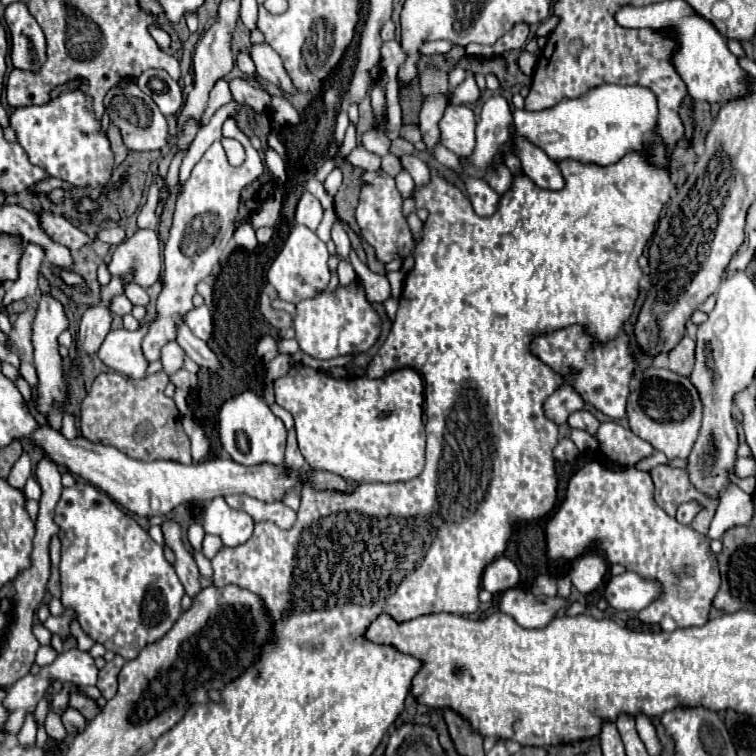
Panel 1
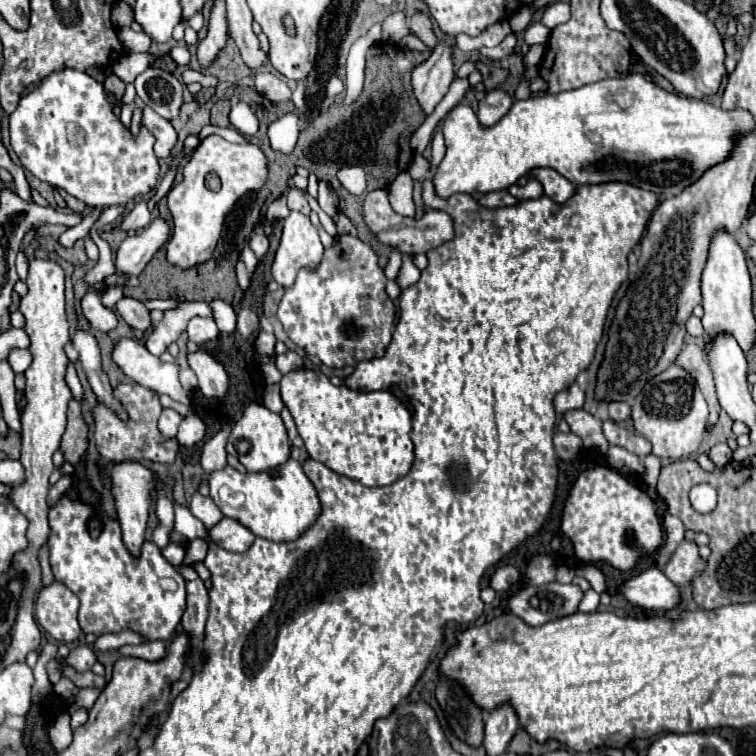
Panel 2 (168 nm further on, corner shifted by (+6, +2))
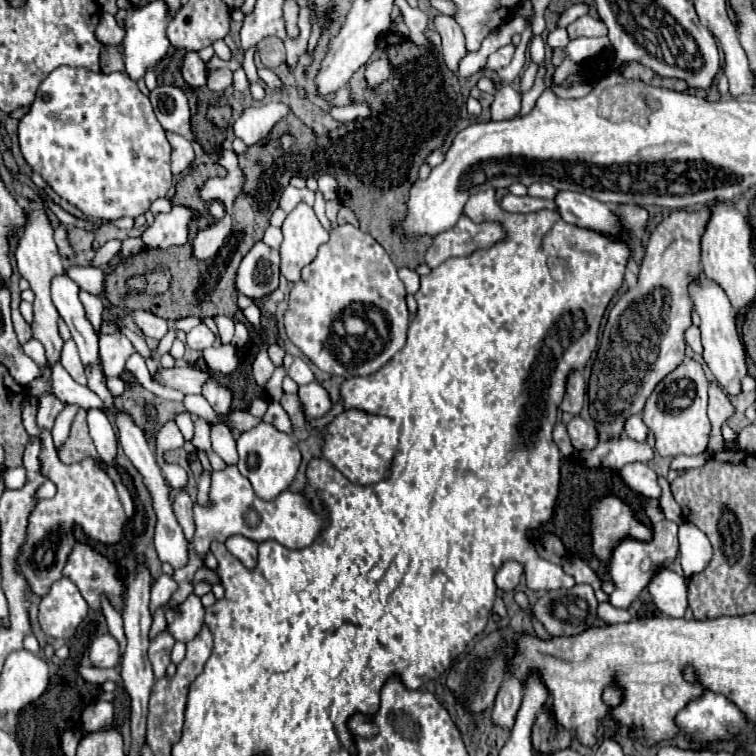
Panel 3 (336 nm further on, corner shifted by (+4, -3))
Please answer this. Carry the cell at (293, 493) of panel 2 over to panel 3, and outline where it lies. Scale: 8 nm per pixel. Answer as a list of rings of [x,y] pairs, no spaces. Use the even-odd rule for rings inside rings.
[[[227,466],[221,472],[211,472],[211,492],[209,498],[213,502],[211,508],[203,508],[195,504],[195,536],[193,546],[197,554],[203,558],[209,550],[211,540],[225,542],[233,534],[241,534],[249,540],[263,542],[263,540],[275,540],[285,548],[307,548],[315,538],[327,528],[327,512],[325,508],[313,510],[311,500],[305,496],[305,492],[291,492],[285,490],[275,498],[273,502],[263,502],[255,492],[251,482],[239,472],[237,466]]]

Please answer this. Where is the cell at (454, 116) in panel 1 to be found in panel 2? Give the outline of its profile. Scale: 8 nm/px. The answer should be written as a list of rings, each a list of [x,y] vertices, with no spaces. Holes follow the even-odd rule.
[[[633,73],[625,79],[603,79],[573,91],[549,93],[515,101],[511,111],[495,125],[483,127],[475,111],[467,105],[457,105],[443,119],[443,137],[447,153],[435,171],[433,187],[441,199],[449,199],[455,193],[491,193],[511,187],[519,177],[539,167],[549,167],[569,179],[573,185],[599,185],[599,183],[629,183],[639,189],[653,191],[655,195],[675,197],[685,187],[693,185],[713,165],[729,159],[735,143],[753,133],[755,121],[745,109],[725,111],[701,99],[691,99],[679,93],[669,93],[659,85],[647,81],[643,75]],[[621,89],[635,95],[629,109],[621,109],[617,103],[609,103],[607,97]]]

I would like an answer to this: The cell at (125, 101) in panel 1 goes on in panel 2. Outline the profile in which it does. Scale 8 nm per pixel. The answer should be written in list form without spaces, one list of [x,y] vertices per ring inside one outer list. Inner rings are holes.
[[[145,107],[141,123],[147,125],[151,129],[151,133],[155,135],[155,139],[157,139],[157,143],[155,143],[157,157],[167,159],[171,155],[171,151],[175,149],[175,145],[177,145],[177,131],[173,129],[173,125],[149,107]]]

